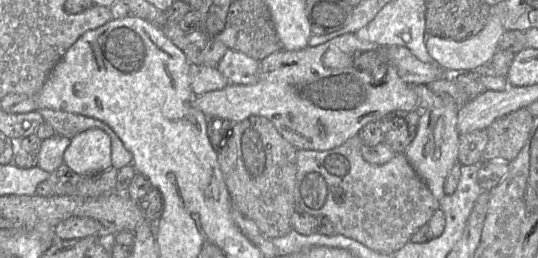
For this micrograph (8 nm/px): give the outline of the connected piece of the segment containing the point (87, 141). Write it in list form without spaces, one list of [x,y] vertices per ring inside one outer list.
[[[97,128],[83,131],[70,139],[63,163],[82,177],[101,173],[111,165],[111,140]]]

